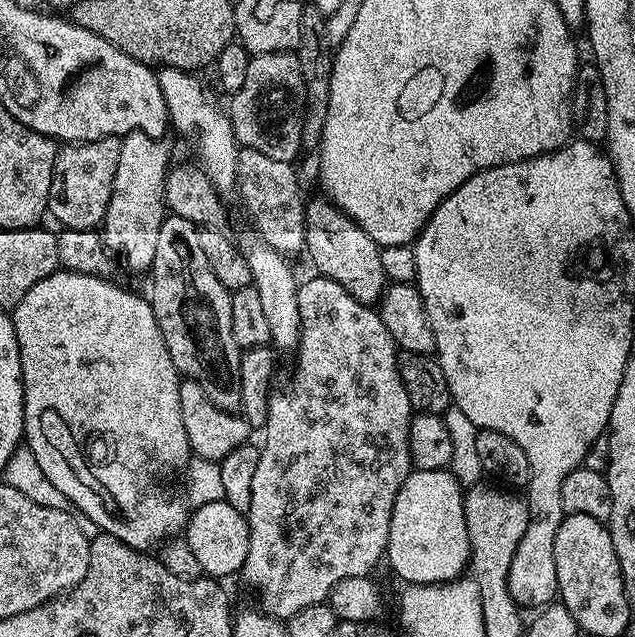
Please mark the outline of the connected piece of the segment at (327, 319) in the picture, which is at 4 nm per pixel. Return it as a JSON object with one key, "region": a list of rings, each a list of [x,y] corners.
{"region":[[[312,275],[309,281],[298,284],[298,315],[300,316],[300,344],[294,350],[296,366],[292,369],[292,378],[288,385],[273,388],[268,397],[268,414],[262,426],[264,442],[259,442],[260,458],[254,471],[254,484],[250,486],[250,507],[247,511],[250,547],[246,551],[242,578],[250,588],[256,589],[260,596],[259,608],[277,619],[287,619],[298,615],[302,607],[323,605],[327,602],[332,588],[347,577],[366,577],[373,571],[376,563],[385,556],[390,535],[390,511],[398,495],[398,487],[407,479],[414,466],[410,459],[410,423],[414,410],[407,389],[399,377],[398,350],[396,341],[386,331],[379,312],[373,306],[358,303],[342,283],[329,277]]]}

